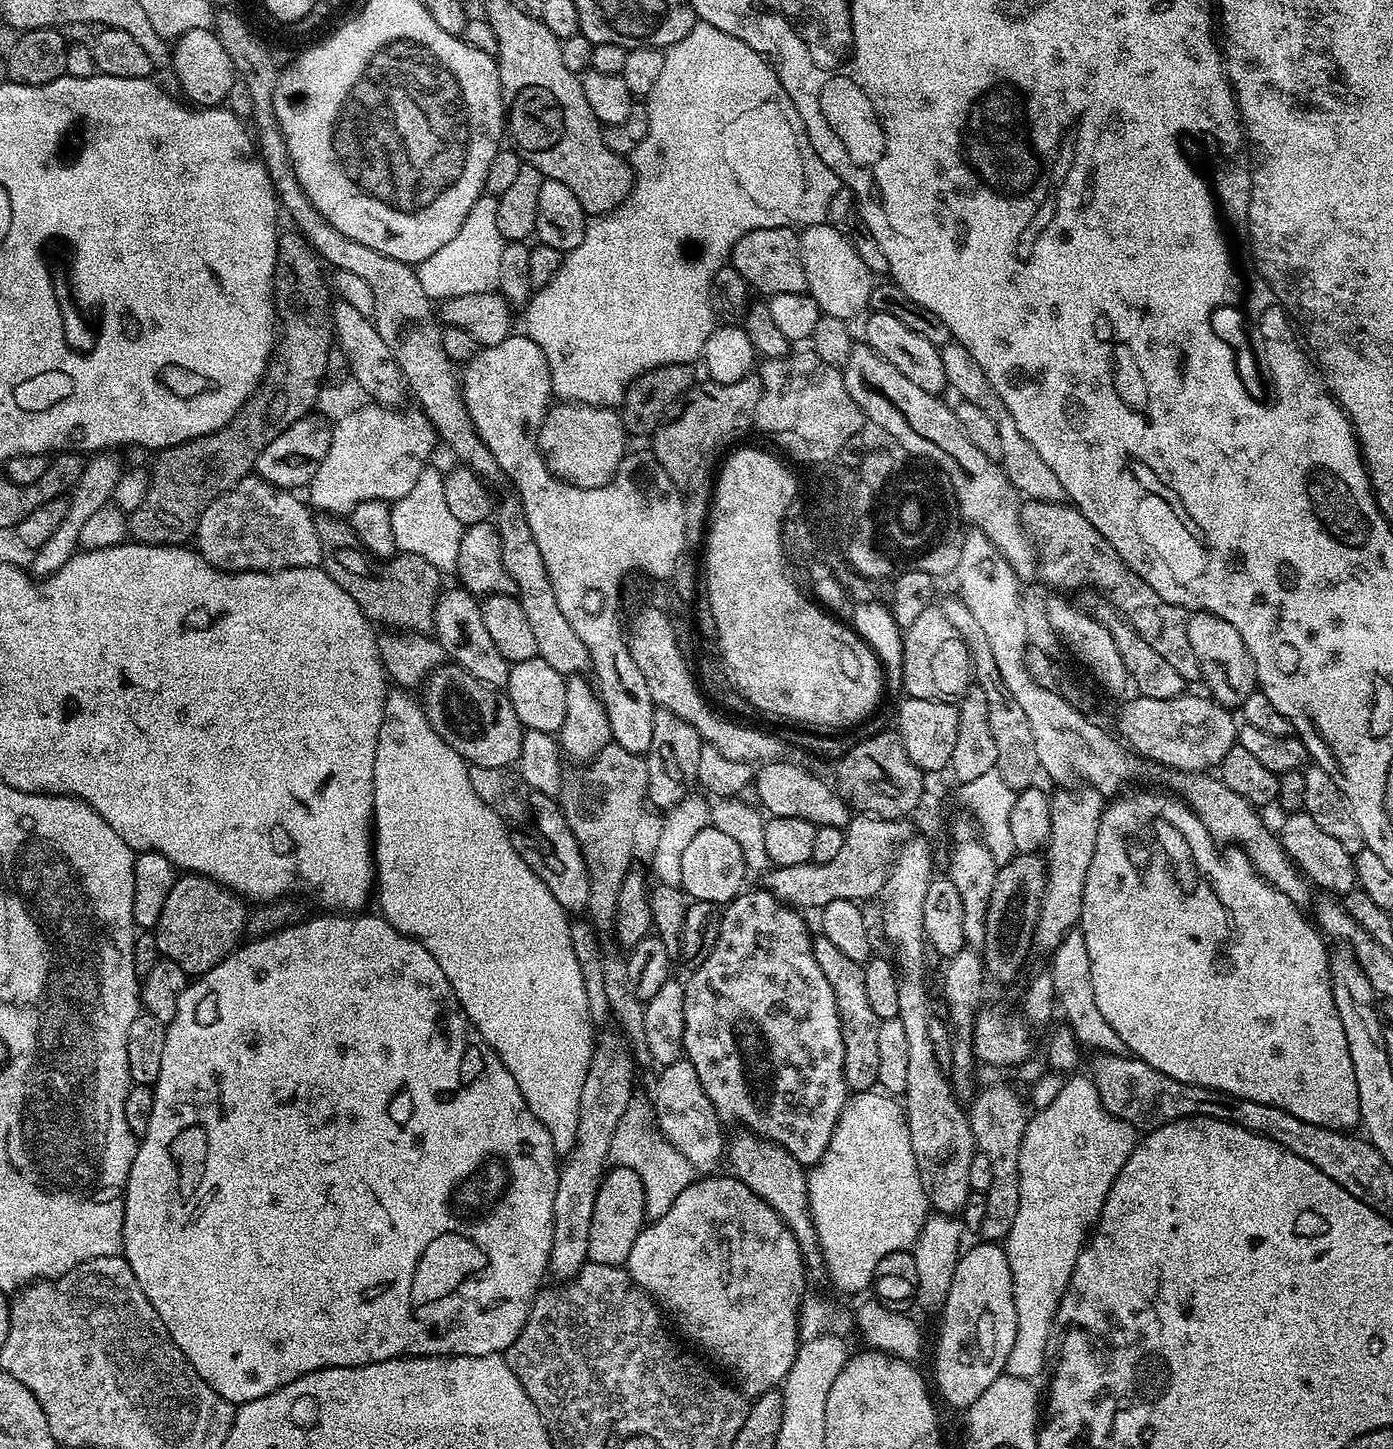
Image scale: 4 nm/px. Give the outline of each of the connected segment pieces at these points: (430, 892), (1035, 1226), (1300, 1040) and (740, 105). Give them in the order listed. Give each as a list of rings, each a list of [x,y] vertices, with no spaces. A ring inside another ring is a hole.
[[[404,690],[389,691],[384,703],[382,726],[378,730],[378,746],[374,754],[374,802],[372,803],[372,826],[374,829],[374,896],[380,899],[379,915],[390,922],[402,934],[415,936],[416,941],[430,954],[434,954],[434,962],[442,966],[442,974],[450,982],[462,1010],[468,1015],[468,1021],[476,1027],[476,1032],[498,1054],[498,1058],[510,1070],[514,1082],[518,1082],[518,1090],[526,1102],[526,1106],[546,1126],[550,1134],[550,1142],[558,1154],[567,1154],[576,1144],[575,1128],[578,1126],[579,1094],[586,1078],[588,1061],[592,1059],[590,1045],[594,1040],[594,1025],[588,1016],[586,1006],[586,989],[582,986],[582,973],[578,971],[578,958],[574,958],[574,946],[570,946],[569,913],[554,899],[554,894],[546,890],[546,882],[530,870],[528,860],[520,857],[518,849],[512,845],[508,837],[509,825],[505,824],[478,794],[474,794],[474,786],[470,786],[468,761],[462,759],[430,726],[421,701],[415,695]]]
[[[1069,1075],[1058,1098],[1054,1098],[1050,1106],[1039,1109],[1036,1117],[1033,1115],[1029,1119],[1022,1134],[1022,1146],[1018,1150],[1018,1215],[1014,1217],[1014,1226],[1010,1226],[1006,1241],[1014,1286],[1014,1310],[1018,1314],[1018,1334],[1010,1350],[1006,1372],[1028,1380],[1036,1378],[1044,1368],[1052,1323],[1057,1323],[1060,1300],[1068,1291],[1078,1254],[1100,1219],[1100,1211],[1110,1194],[1110,1186],[1114,1186],[1114,1178],[1118,1178],[1122,1166],[1126,1166],[1138,1143],[1137,1129],[1110,1115],[1102,1106],[1102,1098],[1098,1098],[1094,1082],[1087,1075],[1080,1075]]]
[[[1130,792],[1113,799],[1105,807],[1104,813],[1100,815],[1098,843],[1094,845],[1094,858],[1090,858],[1090,870],[1086,870],[1082,914],[1078,925],[1081,934],[1086,938],[1086,954],[1090,954],[1090,978],[1094,982],[1094,1002],[1098,1002],[1098,1010],[1102,1010],[1102,1018],[1106,1018],[1106,1022],[1110,1022],[1110,1026],[1114,1026],[1118,1038],[1122,1038],[1125,1049],[1131,1055],[1135,1056],[1137,1060],[1154,1066],[1154,1070],[1162,1070],[1162,1074],[1170,1074],[1170,1078],[1178,1078],[1178,1082],[1186,1082],[1194,1086],[1206,1086],[1231,1096],[1237,1096],[1243,1100],[1262,1102],[1266,1106],[1278,1106],[1278,1110],[1286,1110],[1286,1114],[1294,1114],[1294,1118],[1302,1118],[1302,1122],[1310,1122],[1314,1126],[1326,1126],[1337,1130],[1355,1129],[1352,1127],[1357,1127],[1360,1124],[1358,1082],[1354,1082],[1354,1066],[1350,1062],[1350,1050],[1346,1046],[1346,1034],[1342,1030],[1342,1022],[1338,1018],[1338,1010],[1334,1006],[1334,994],[1332,993],[1330,974],[1328,973],[1328,957],[1330,954],[1325,937],[1321,935],[1311,919],[1306,920],[1300,914],[1301,909],[1290,902],[1290,898],[1286,898],[1286,894],[1282,894],[1274,886],[1270,886],[1253,870],[1252,863],[1248,861],[1247,856],[1239,848],[1228,846],[1223,849],[1224,853],[1220,853],[1219,850],[1221,851],[1221,849],[1218,847],[1217,841],[1212,839],[1212,835],[1206,830],[1206,826],[1202,826],[1200,819],[1193,814],[1187,804],[1176,798],[1171,800],[1164,792]]]
[[[696,23],[678,42],[674,42],[664,52],[662,75],[654,82],[654,90],[646,97],[648,110],[648,129],[646,138],[638,142],[638,146],[630,153],[630,163],[634,173],[632,193],[613,211],[604,216],[593,216],[588,220],[582,242],[574,246],[574,250],[564,256],[564,264],[546,282],[546,286],[533,291],[524,312],[523,331],[536,343],[538,350],[546,354],[546,362],[550,366],[552,391],[561,401],[578,404],[592,404],[596,408],[615,409],[624,399],[624,392],[632,381],[651,368],[667,364],[692,364],[699,361],[706,346],[706,340],[718,324],[714,315],[711,284],[714,276],[723,266],[729,263],[732,247],[750,230],[763,228],[794,228],[803,230],[812,224],[823,224],[828,218],[830,198],[842,186],[840,179],[818,158],[814,146],[810,146],[810,138],[806,134],[806,126],[802,126],[802,118],[798,110],[794,110],[794,102],[790,102],[790,94],[778,82],[778,74],[768,65],[762,54],[750,50],[746,42],[726,34],[726,30],[718,30],[718,26]]]

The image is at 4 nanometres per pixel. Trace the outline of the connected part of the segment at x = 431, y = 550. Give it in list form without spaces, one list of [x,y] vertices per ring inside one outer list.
[[[432,466],[425,467],[410,494],[393,503],[391,525],[394,542],[401,553],[418,554],[418,558],[426,558],[426,562],[441,574],[452,574],[456,571],[458,545],[462,543],[464,526],[447,509],[443,477],[443,473],[432,469]]]

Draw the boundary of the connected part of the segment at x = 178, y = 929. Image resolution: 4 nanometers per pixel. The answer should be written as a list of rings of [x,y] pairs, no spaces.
[[[177,875],[174,886],[170,886],[170,894],[166,894],[162,918],[158,918],[154,929],[161,957],[178,962],[189,977],[204,975],[236,951],[244,936],[248,913],[249,909],[241,897],[208,876]]]

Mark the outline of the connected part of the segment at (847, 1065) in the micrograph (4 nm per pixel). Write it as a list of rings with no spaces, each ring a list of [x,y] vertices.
[[[817,935],[812,942],[814,958],[818,958],[818,966],[822,966],[822,974],[826,974],[826,982],[830,982],[830,990],[834,990],[834,1002],[838,1006],[840,1025],[842,1026],[842,1042],[844,1043],[844,1077],[853,1093],[870,1092],[878,1085],[878,1014],[866,999],[866,978],[864,965],[846,958],[834,947],[830,938]]]

